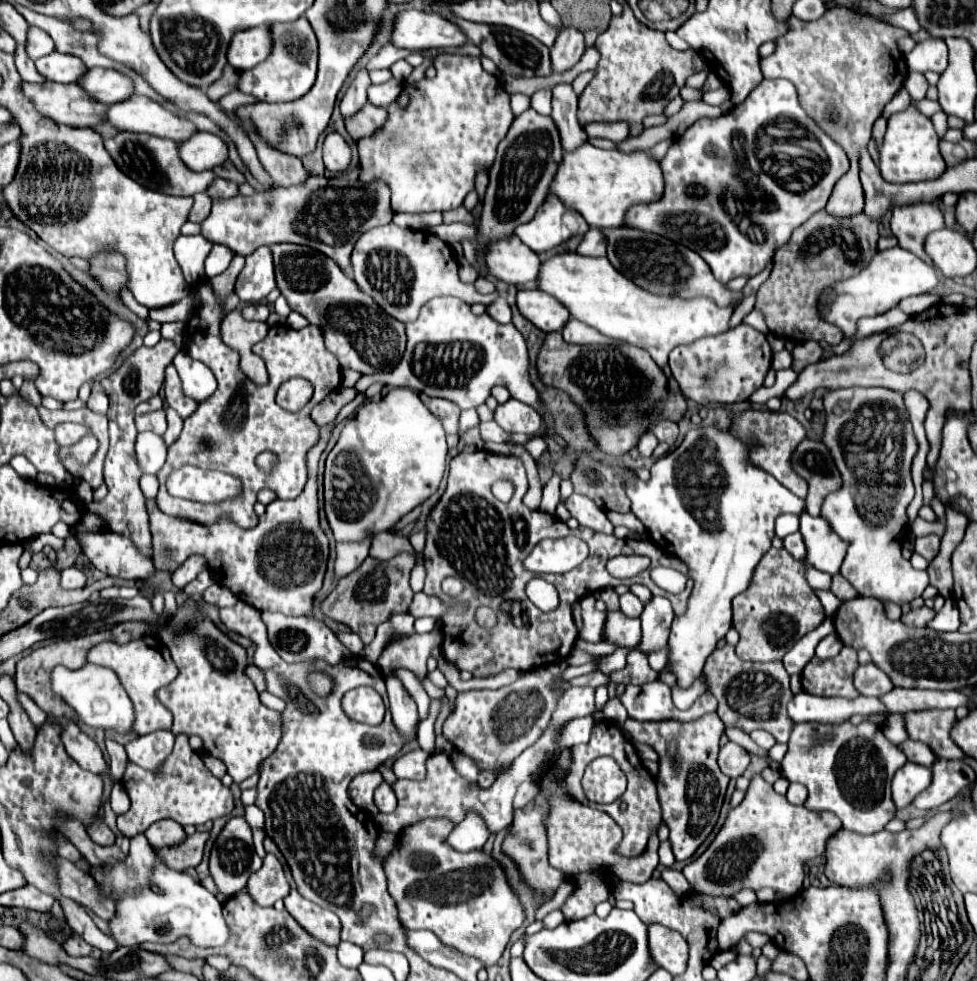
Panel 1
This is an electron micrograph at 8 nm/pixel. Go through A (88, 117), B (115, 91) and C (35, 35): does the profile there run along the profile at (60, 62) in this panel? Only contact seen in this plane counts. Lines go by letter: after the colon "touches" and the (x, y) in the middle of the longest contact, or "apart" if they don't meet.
A: touches (60, 83)
B: touches (81, 75)
C: touches (44, 55)

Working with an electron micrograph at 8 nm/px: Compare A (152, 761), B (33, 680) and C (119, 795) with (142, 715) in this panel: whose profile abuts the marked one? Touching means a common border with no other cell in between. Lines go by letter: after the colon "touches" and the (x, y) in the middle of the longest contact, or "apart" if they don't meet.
A: touches (154, 731)
B: touches (91, 647)
C: apart

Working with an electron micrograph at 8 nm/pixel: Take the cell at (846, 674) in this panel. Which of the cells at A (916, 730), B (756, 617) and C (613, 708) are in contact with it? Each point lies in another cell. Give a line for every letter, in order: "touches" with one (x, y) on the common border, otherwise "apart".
A: apart
B: apart
C: apart

